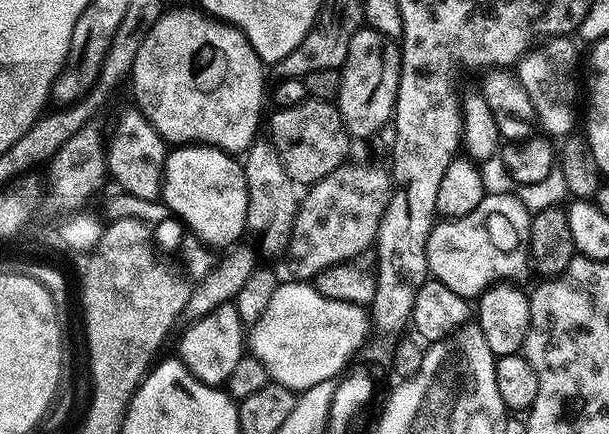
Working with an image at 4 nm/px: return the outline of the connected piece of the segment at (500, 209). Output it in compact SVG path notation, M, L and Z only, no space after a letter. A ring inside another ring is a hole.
M497 192L487 194L471 210L471 214L441 218L434 223L431 234L427 238L427 262L429 274L432 279L443 282L443 286L455 290L455 294L466 298L476 298L485 293L492 284L513 282L525 271L530 271L529 259L529 222L531 219L530 209L525 209L525 204L517 196L509 192Z

